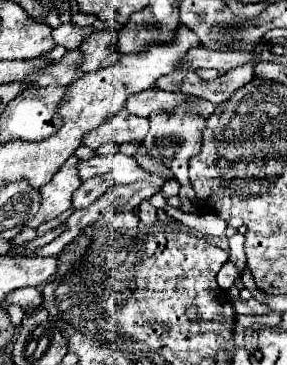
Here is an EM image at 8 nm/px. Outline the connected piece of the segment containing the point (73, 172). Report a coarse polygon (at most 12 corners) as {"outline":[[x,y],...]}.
{"outline":[[70,156],[54,178],[40,188],[40,210],[26,226],[64,214],[72,206],[72,192],[80,186]]}

